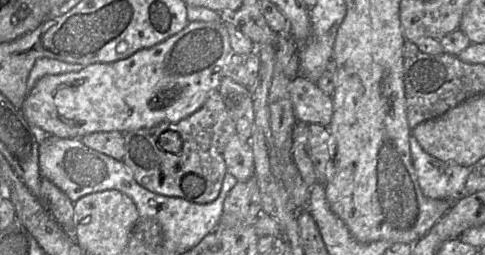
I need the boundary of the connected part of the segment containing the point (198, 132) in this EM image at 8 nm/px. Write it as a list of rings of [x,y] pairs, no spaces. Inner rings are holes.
[[[215,90],[209,94],[201,108],[178,122],[162,122],[150,128],[141,128],[124,133],[125,156],[122,161],[131,171],[137,183],[151,192],[184,198],[198,204],[211,203],[218,197],[224,176],[227,173],[223,152],[234,134],[236,134],[235,120],[227,109],[220,93]],[[167,130],[178,133],[181,138],[182,147],[177,153],[168,152],[160,146],[159,136]]]

